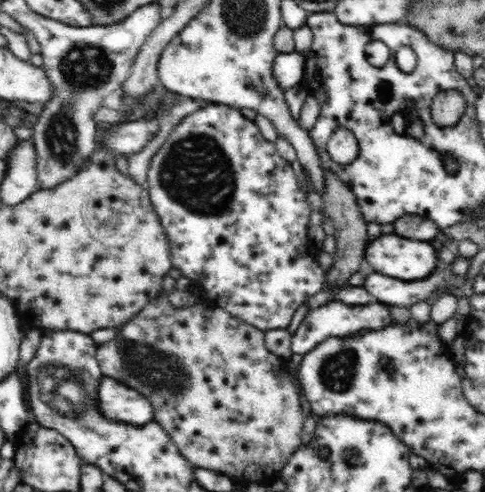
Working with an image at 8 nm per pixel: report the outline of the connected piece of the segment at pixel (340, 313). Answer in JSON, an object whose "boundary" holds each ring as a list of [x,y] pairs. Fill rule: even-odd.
{"boundary":[[[329,301],[323,306],[310,310],[295,335],[292,337],[292,354],[307,354],[320,342],[329,337],[347,337],[359,334],[361,330],[379,331],[394,325],[391,312],[385,304],[367,304],[367,306],[345,306],[343,302]]]}

